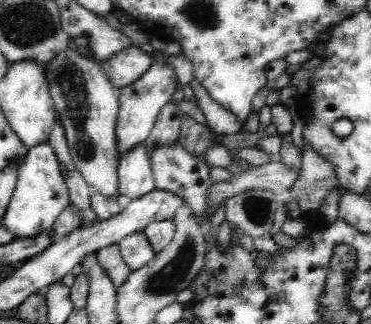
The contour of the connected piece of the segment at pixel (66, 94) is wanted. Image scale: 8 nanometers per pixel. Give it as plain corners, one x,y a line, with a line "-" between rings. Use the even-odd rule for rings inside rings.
67,48
55,59
43,64
44,74
55,104
55,120
63,124
72,161
83,179
105,198
117,200
127,207
130,199
118,190
118,147
116,124
120,108
119,90
114,87
101,64
93,58
81,57
79,51

